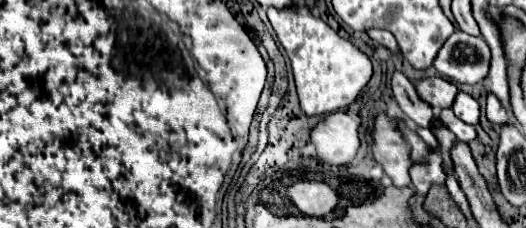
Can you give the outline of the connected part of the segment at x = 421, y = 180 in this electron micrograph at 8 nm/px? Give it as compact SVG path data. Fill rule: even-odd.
M438 119L432 123L432 133L438 141L438 149L430 151L428 161L410 169L412 185L422 195L426 195L432 185L444 185L448 171L454 171L450 149L458 141L456 135L452 135L452 131L448 131L448 127L444 127L444 123L440 123Z

